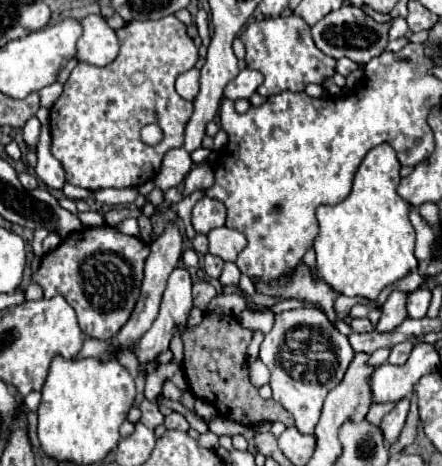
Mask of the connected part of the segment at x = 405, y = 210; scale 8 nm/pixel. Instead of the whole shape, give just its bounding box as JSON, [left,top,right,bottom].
[313,145,417,301]

